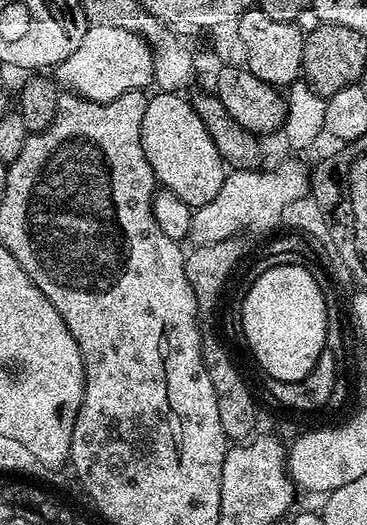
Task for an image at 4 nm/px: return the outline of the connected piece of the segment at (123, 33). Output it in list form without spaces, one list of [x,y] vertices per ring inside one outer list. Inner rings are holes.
[[[91,25],[78,50],[56,65],[54,76],[63,87],[68,87],[65,89],[69,93],[105,104],[127,92],[147,89],[147,84],[153,83],[152,48],[137,32]]]

